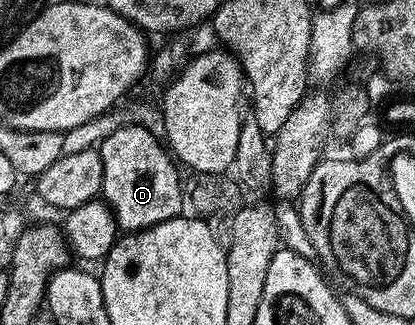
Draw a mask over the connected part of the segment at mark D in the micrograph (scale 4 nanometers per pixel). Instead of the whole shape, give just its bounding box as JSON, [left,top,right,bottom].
[97,128,183,231]

